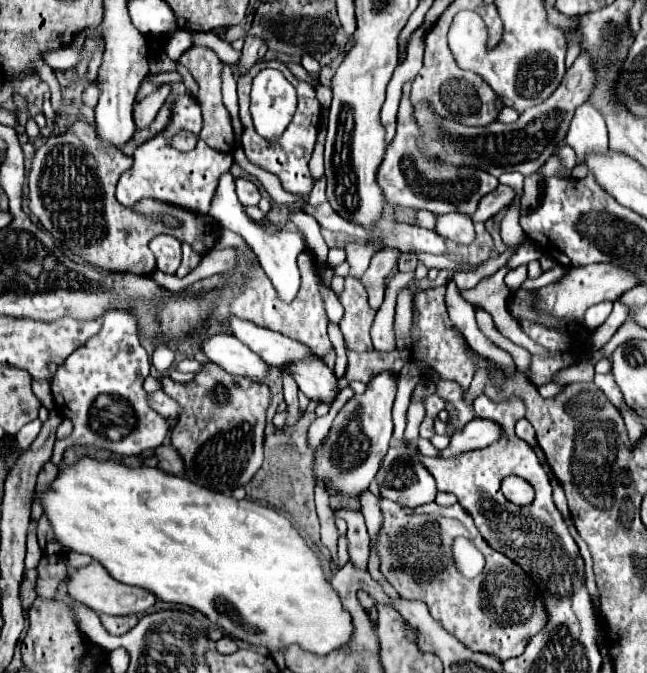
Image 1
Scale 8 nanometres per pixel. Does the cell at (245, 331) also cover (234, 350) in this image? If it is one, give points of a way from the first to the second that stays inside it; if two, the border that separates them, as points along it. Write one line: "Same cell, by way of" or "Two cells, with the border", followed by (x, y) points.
Two cells, with the border (229, 332), (244, 343), (246, 347), (255, 351), (256, 355), (269, 366)

